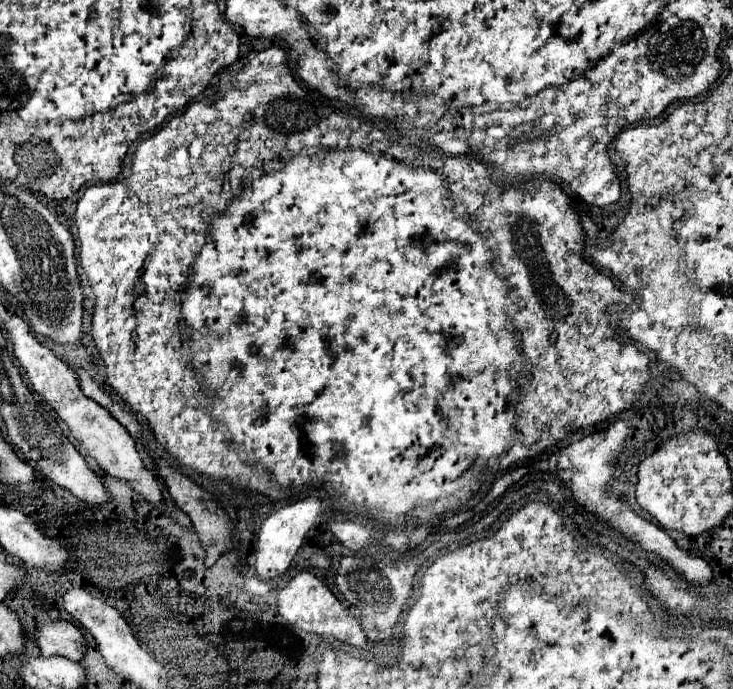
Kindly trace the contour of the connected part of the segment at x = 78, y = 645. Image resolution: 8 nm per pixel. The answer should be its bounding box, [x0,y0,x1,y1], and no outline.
[35,621,87,661]

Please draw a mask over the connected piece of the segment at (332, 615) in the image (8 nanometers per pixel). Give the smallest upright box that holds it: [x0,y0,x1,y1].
[277,571,369,649]

